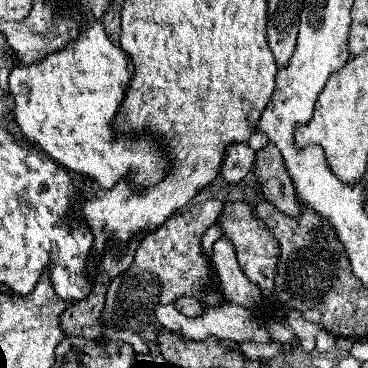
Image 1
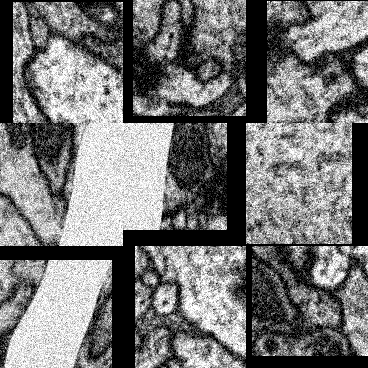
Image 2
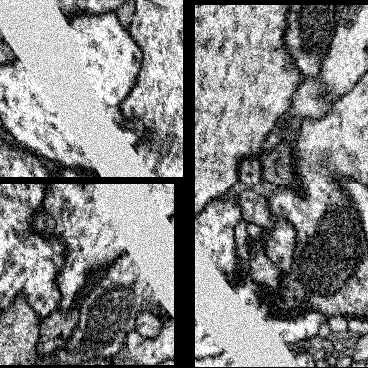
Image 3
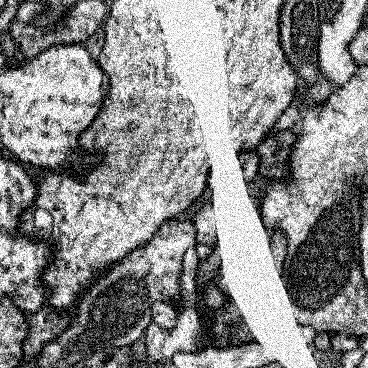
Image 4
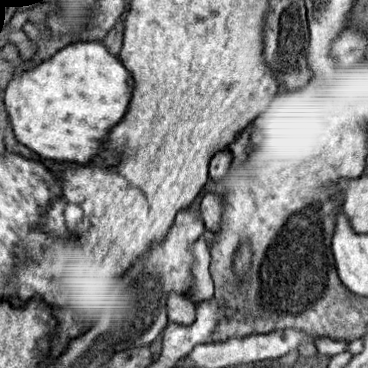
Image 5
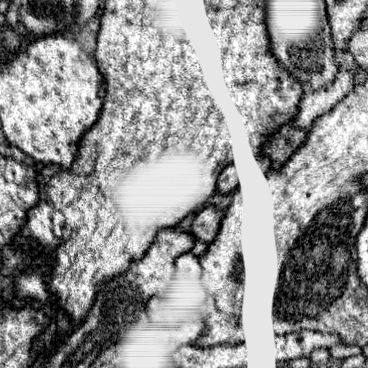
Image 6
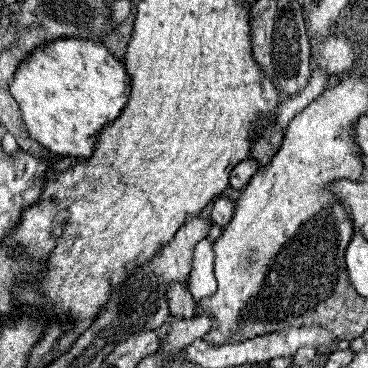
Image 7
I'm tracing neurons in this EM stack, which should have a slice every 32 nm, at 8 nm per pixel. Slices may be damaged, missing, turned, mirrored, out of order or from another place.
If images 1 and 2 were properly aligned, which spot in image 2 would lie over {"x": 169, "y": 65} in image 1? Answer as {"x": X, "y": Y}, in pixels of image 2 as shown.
{"x": 326, "y": 193}

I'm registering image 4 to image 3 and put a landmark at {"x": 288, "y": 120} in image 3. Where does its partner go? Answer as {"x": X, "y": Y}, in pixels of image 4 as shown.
{"x": 291, "y": 112}

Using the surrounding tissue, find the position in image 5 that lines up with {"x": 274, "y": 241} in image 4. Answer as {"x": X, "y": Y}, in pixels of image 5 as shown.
{"x": 241, "y": 244}

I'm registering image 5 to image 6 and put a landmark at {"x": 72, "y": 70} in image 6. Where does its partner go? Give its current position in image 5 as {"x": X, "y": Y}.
{"x": 97, "y": 72}

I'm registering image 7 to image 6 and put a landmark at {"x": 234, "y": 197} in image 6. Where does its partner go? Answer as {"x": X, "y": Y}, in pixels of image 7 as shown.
{"x": 246, "y": 192}

